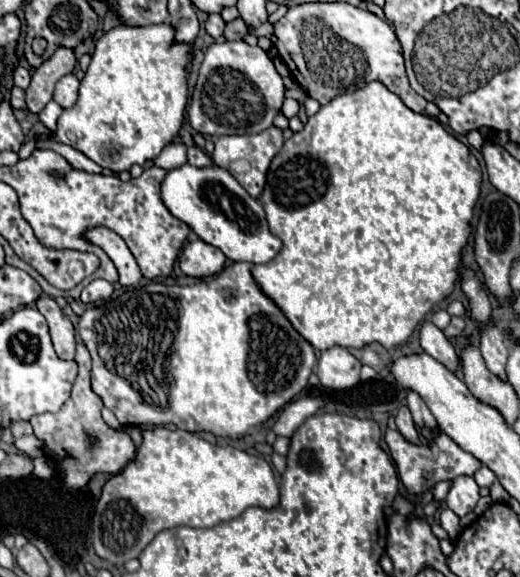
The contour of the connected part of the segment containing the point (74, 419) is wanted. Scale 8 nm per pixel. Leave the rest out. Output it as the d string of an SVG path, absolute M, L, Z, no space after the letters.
M83 342L77 344L75 362L79 364L79 376L73 384L69 400L55 414L47 412L47 414L39 414L39 416L31 418L31 426L35 430L35 436L45 444L47 452L53 458L55 458L53 442L57 442L61 446L61 450L65 452L65 456L75 460L75 466L67 466L67 468L59 466L61 472L65 472L63 486L69 490L79 490L79 488L87 486L89 480L99 472L117 474L125 468L127 462L131 462L135 458L135 444L133 444L131 436L127 432L119 432L119 430L107 426L101 418L103 402L91 388L91 356L89 356Z

